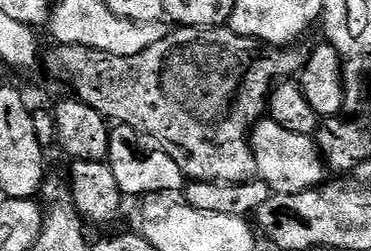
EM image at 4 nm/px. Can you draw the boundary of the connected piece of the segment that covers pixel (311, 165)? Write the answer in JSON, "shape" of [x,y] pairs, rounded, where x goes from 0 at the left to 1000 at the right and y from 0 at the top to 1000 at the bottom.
{"shape":[[[701,474],[674,518],[674,558],[698,717],[717,725],[736,769],[825,761],[876,717],[873,629],[863,622],[863,602],[838,542],[795,534],[730,474]]]}

